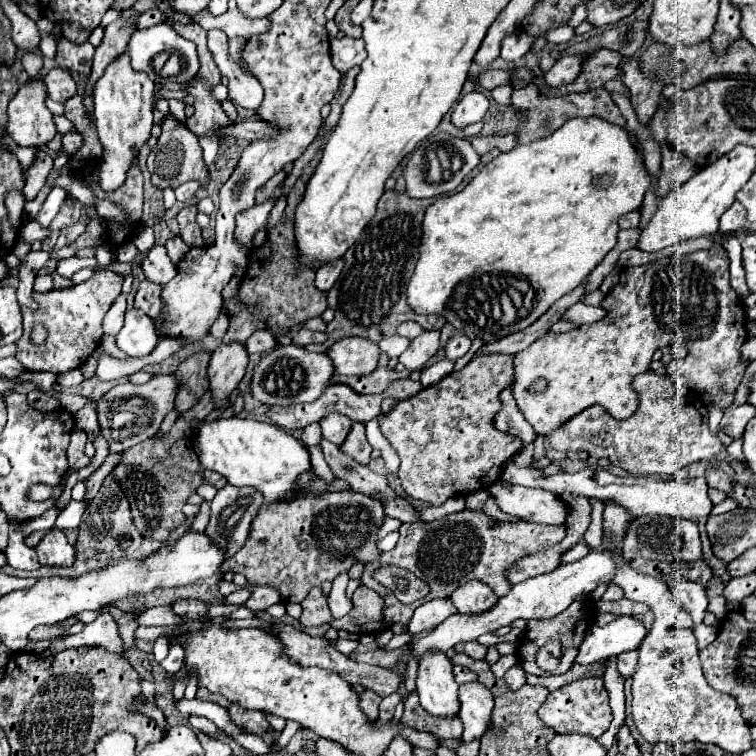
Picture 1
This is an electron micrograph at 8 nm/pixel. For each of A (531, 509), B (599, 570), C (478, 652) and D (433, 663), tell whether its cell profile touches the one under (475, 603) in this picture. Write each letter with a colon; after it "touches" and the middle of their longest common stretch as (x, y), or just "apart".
A: apart
B: touches (478, 612)
C: apart
D: apart

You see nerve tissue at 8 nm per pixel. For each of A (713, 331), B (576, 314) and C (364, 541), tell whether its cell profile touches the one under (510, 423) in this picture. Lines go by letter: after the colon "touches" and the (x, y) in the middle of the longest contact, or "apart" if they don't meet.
A: touches (522, 412)
B: apart
C: apart

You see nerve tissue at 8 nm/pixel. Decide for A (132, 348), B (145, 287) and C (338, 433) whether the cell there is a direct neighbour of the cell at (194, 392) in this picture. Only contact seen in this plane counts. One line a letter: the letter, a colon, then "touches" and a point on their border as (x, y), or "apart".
A: apart
B: apart
C: apart

